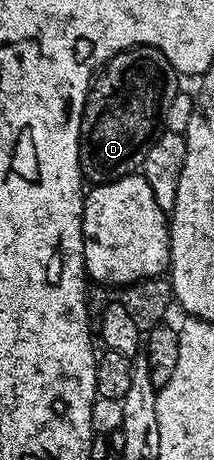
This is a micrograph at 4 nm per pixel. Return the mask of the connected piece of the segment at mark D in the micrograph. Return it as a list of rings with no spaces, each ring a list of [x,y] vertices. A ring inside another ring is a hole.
[[[131,46],[110,59],[94,75],[90,90],[86,93],[86,103],[78,137],[78,167],[87,183],[111,182],[135,173],[148,156],[152,144],[163,133],[166,124],[168,104],[172,96],[180,93],[178,78],[174,75],[176,66],[168,61],[159,50],[151,46]]]

